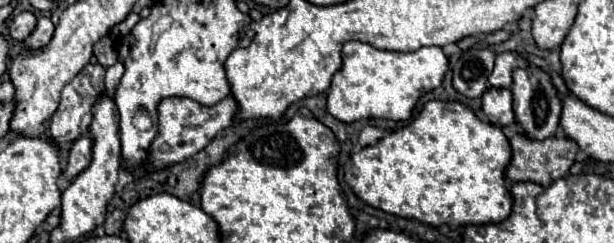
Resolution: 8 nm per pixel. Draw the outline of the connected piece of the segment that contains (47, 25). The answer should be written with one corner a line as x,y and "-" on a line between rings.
39,18
39,22
37,22
37,28
33,30
33,34
27,38
27,40
23,40
23,44
25,44
25,48
29,48
29,50
35,50
35,48
41,48
41,46
45,46
49,40
51,40
51,36
53,36
53,22
49,20
49,18

